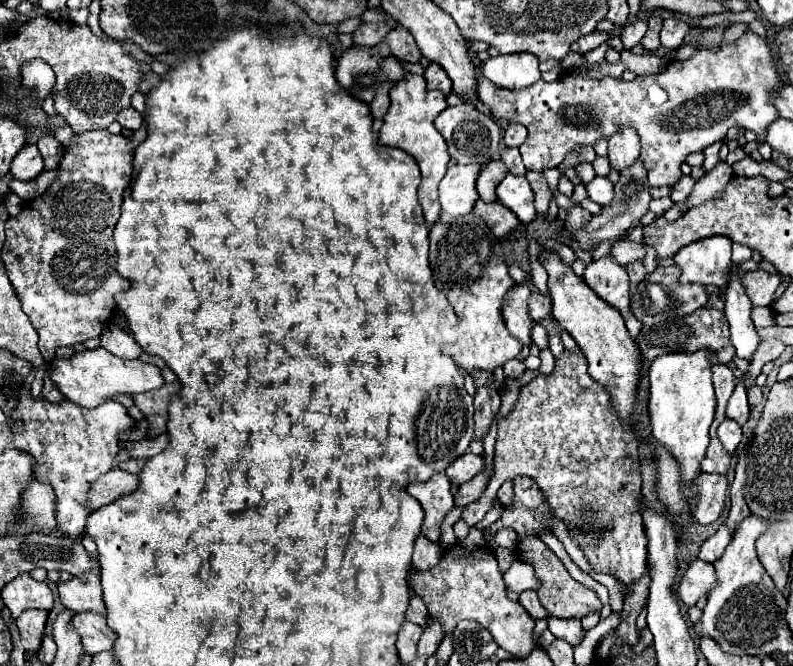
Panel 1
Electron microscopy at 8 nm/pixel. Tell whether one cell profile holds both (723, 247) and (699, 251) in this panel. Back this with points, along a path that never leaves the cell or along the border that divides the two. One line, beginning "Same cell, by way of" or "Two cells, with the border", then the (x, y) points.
Same cell, by way of (714, 249)

